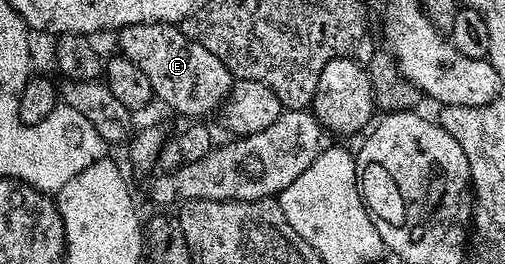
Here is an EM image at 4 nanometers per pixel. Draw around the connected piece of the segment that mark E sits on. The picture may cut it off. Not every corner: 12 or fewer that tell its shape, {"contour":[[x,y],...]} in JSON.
{"contour":[[170,22],[118,31],[158,101],[203,120],[233,75]]}

